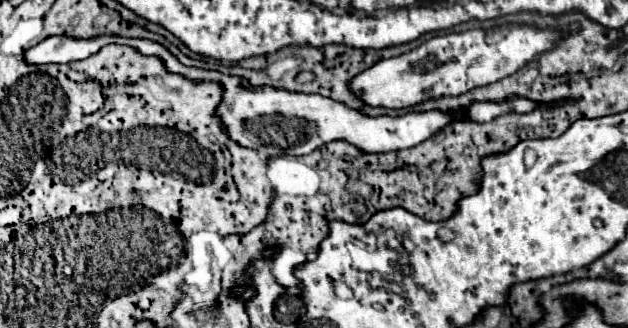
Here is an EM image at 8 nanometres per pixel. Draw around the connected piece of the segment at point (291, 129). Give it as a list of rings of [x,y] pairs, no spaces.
[[[102,34],[96,38],[72,38],[72,36],[48,36],[34,48],[24,52],[24,58],[28,64],[64,64],[64,62],[74,62],[74,60],[84,60],[92,54],[96,54],[102,46],[106,44],[130,44],[132,48],[138,48],[138,52],[146,56],[158,56],[164,60],[166,68],[170,72],[182,74],[190,80],[218,80],[226,92],[222,94],[222,104],[218,108],[218,114],[222,116],[226,130],[230,132],[230,138],[236,140],[238,144],[246,148],[254,148],[266,156],[282,156],[282,154],[292,154],[292,156],[304,156],[314,152],[316,148],[334,142],[334,140],[344,140],[356,146],[358,150],[366,154],[380,154],[380,152],[394,152],[394,150],[404,150],[412,148],[428,138],[432,138],[436,132],[440,132],[444,126],[448,126],[454,120],[470,120],[470,122],[490,122],[496,116],[508,114],[508,112],[532,112],[538,106],[552,106],[552,104],[540,104],[522,96],[510,96],[502,102],[472,102],[468,108],[462,108],[458,112],[442,112],[442,110],[428,110],[428,112],[408,112],[402,116],[366,116],[360,110],[348,108],[342,102],[336,102],[332,98],[324,98],[320,94],[304,94],[304,92],[290,92],[274,86],[250,86],[246,78],[240,76],[228,76],[216,70],[204,70],[204,68],[194,68],[194,66],[184,66],[180,60],[166,50],[162,44],[154,40],[144,40],[144,38],[124,38],[124,36],[114,36],[114,34]]]

